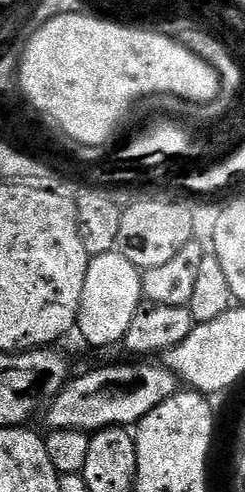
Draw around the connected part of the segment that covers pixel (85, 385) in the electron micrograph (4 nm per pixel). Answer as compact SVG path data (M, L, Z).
M129 361L133 363L117 363L114 367L101 367L98 371L89 371L86 375L70 378L69 382L61 388L61 392L51 400L44 412L48 425L54 431L84 431L96 433L104 427L123 427L140 423L141 419L151 409L155 409L163 401L176 395L179 390L179 380L172 375L169 368L158 365L153 361Z

